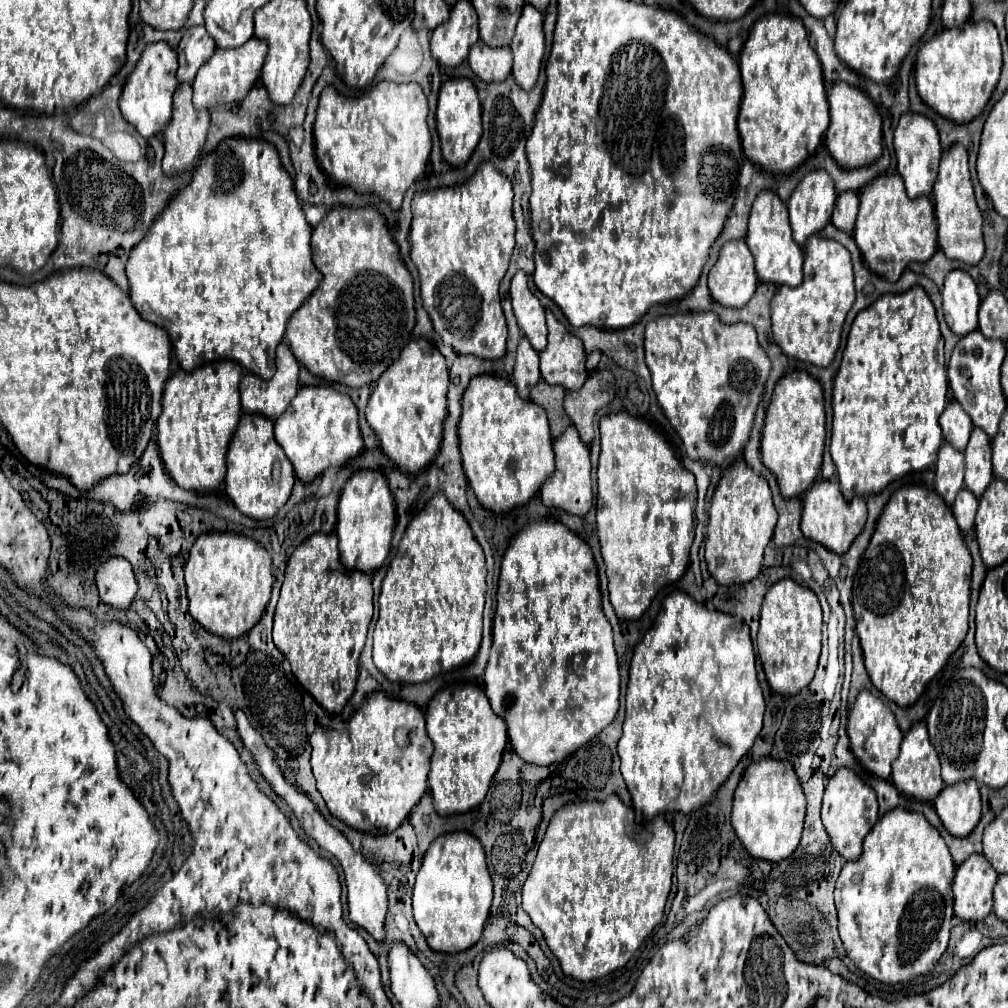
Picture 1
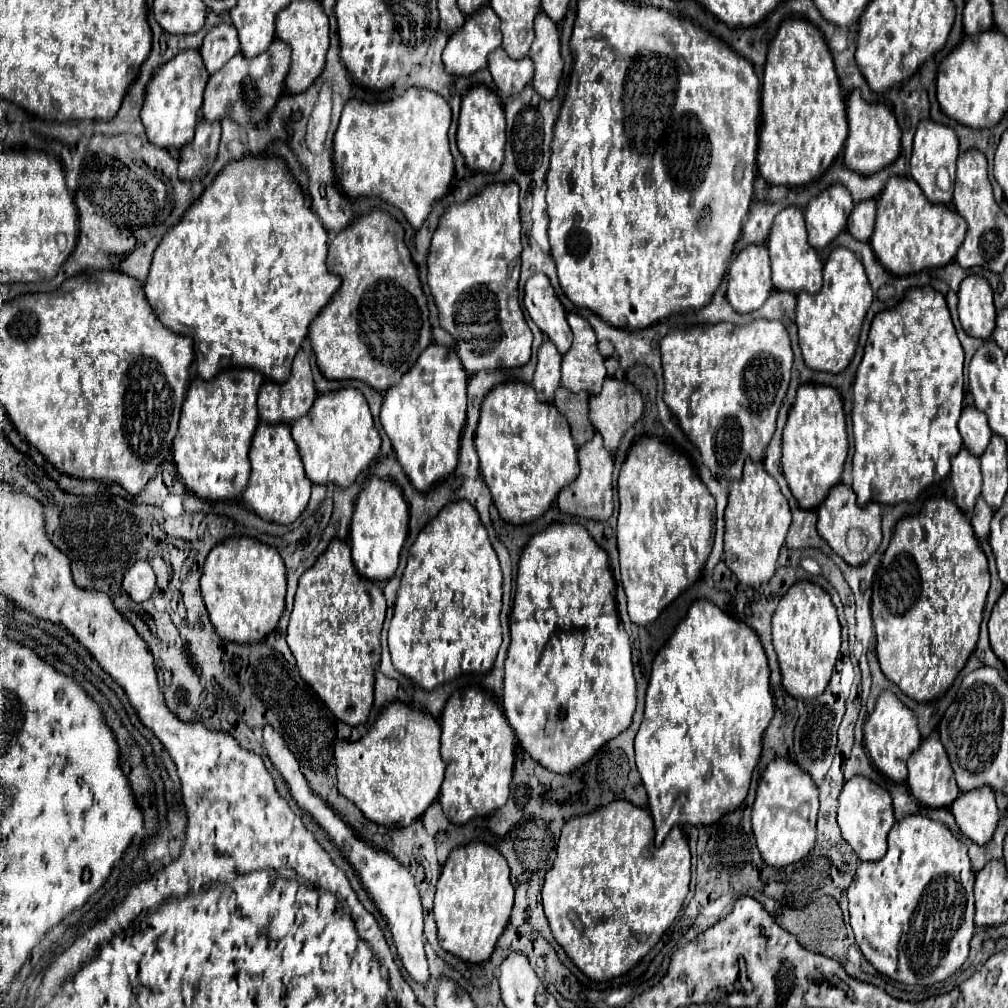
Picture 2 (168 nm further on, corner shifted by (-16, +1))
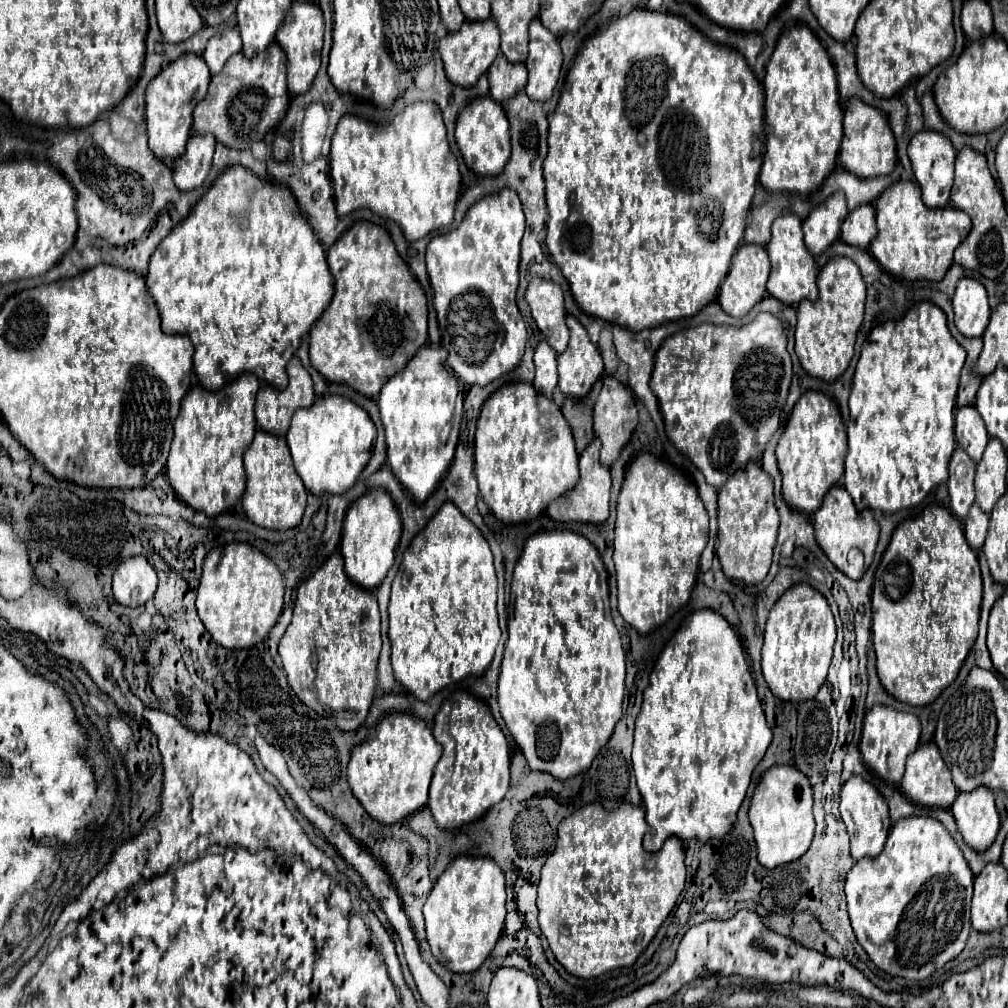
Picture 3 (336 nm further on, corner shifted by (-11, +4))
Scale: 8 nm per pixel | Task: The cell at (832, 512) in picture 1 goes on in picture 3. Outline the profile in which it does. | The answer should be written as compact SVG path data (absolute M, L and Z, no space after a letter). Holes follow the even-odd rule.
M833 486L825 500L823 500L823 506L815 512L815 538L817 538L817 544L823 548L825 556L847 576L859 580L863 576L863 572L869 568L871 560L873 560L873 552L877 548L877 540L879 540L879 526L873 518L873 512L867 508L867 516L865 516L865 532L863 532L863 512L859 512L851 500L851 496L847 494L847 490L843 486ZM857 548L863 552L865 556L865 564L863 568L849 568L849 552Z

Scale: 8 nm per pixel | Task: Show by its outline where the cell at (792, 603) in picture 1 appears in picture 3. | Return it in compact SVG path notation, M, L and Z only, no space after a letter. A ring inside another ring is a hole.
M793 584L769 612L763 634L763 676L771 692L787 702L813 698L825 682L835 644L835 620L825 596L809 584Z

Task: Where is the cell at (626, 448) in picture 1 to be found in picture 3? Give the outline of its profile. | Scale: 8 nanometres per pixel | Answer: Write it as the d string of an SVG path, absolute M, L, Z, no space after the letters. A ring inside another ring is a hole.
M639 454L627 468L617 502L615 522L615 568L619 582L619 614L637 632L647 634L661 626L677 608L681 608L693 590L699 572L699 558L707 546L709 518L699 498L699 492L679 468L655 458L653 454Z

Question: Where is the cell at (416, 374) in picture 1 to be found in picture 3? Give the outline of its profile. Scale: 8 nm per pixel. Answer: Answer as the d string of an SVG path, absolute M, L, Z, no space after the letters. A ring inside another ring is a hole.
M423 346L407 368L381 388L377 406L385 426L387 460L415 502L427 500L445 478L459 440L465 384L451 372L443 346Z

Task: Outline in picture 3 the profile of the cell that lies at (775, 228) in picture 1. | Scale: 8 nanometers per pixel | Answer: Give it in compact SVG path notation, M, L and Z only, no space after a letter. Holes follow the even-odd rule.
M785 212L785 214L777 216L771 226L771 240L765 248L767 248L769 260L771 260L771 276L767 282L767 290L771 292L771 296L789 306L797 306L799 300L803 300L803 298L815 300L817 298L817 284L815 284L817 266L804 244L801 218L795 216L793 212Z

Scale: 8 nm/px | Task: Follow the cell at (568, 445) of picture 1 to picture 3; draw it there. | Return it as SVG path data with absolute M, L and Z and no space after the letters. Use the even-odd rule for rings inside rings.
M593 438L593 442L583 450L581 458L579 458L579 472L581 478L577 482L575 488L571 488L569 492L565 492L563 496L559 496L557 500L553 500L547 508L547 514L553 520L561 520L561 522L591 522L591 524L601 524L609 518L609 490L611 490L611 474L609 468L603 466L599 462L599 450L601 450L601 442L597 438Z

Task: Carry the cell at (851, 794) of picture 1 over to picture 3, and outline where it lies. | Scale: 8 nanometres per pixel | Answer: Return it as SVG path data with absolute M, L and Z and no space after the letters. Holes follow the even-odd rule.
M851 776L843 788L841 788L841 820L847 826L847 832L851 836L851 856L855 860L861 860L865 856L879 856L879 852L885 846L889 828L891 828L891 820L889 820L889 808L887 808L887 800L883 800L883 796L879 794L879 790L869 784L867 780L863 780L861 776Z

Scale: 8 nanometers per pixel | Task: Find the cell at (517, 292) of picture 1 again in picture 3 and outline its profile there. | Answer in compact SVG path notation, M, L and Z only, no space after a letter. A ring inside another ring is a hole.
M533 276L527 290L525 302L531 308L533 320L549 346L561 354L569 342L569 330L565 326L565 308L563 308L563 292L559 284Z

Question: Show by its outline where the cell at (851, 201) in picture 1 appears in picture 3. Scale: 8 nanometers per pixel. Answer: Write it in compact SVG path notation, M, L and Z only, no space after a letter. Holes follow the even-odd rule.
M863 204L863 208L855 208L849 212L847 220L841 226L841 240L857 246L867 248L875 236L875 208L871 204Z

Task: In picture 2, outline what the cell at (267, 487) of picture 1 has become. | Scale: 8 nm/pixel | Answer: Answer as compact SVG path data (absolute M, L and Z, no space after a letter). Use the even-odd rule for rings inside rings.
M262 421L256 429L250 447L250 461L252 461L252 473L250 473L248 487L242 495L244 503L264 521L280 523L280 525L294 523L308 505L312 483L306 479L296 445L290 437L290 425L286 423L270 425Z

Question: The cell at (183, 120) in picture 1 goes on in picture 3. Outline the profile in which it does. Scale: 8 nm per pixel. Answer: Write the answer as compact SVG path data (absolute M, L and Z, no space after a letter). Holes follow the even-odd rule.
M193 134L187 142L187 150L173 160L173 178L179 190L193 190L203 184L211 158L215 152L215 136L211 134Z

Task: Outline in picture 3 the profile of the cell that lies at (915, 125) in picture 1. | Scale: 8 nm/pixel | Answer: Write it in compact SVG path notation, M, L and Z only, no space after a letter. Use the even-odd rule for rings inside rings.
M923 130L917 132L907 148L909 160L913 164L913 174L917 184L921 186L923 192L923 202L927 208L943 208L949 202L950 190L953 185L953 162L955 162L955 148L947 136L935 130Z

